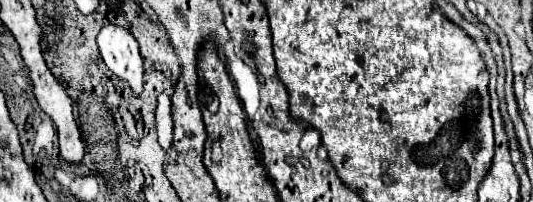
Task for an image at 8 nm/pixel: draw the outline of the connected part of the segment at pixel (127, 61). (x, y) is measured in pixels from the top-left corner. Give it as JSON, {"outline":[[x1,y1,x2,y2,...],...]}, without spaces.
{"outline":[[105,24,97,36,97,44,105,66,127,80,133,94,139,94,143,90,143,58,135,36,123,26]]}

